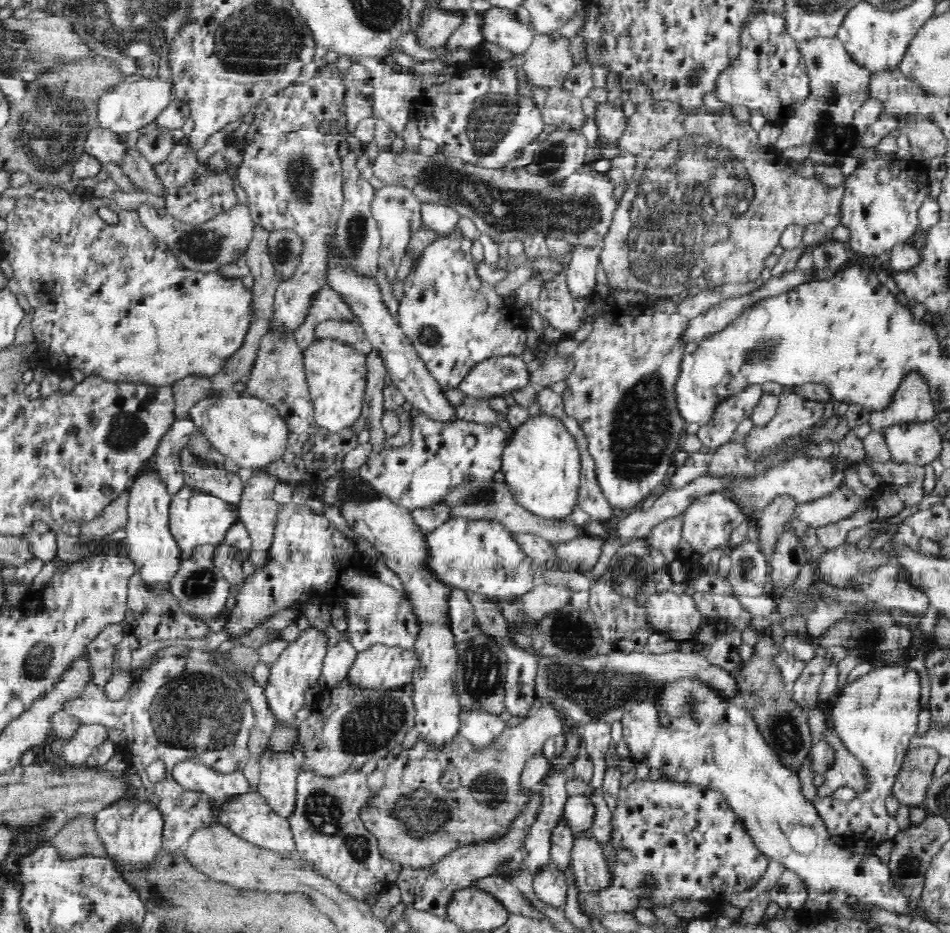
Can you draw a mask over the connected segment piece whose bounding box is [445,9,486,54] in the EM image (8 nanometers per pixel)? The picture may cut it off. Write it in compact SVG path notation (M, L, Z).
M470 9L462 22L462 26L450 35L445 43L445 49L448 54L458 48L470 50L478 44L484 44L484 12L476 12Z

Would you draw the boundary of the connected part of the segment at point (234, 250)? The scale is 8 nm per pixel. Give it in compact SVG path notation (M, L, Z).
M239 201L227 211L211 216L208 221L193 225L175 219L167 213L160 216L156 209L147 204L140 206L137 211L142 224L175 254L184 267L204 273L218 273L222 266L238 264L240 260L245 260L245 252L254 236L254 226L257 225L252 220L246 204Z

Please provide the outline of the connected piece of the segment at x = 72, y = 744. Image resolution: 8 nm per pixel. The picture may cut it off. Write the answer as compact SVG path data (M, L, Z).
M84 724L78 728L76 736L66 741L61 748L61 760L72 766L85 766L92 750L108 740L108 727L100 724Z

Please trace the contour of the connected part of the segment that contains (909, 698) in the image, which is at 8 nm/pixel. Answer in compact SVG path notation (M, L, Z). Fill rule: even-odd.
M888 666L873 669L863 677L847 683L834 698L834 706L830 710L833 731L861 766L861 771L865 774L865 789L857 792L852 800L846 802L836 801L831 796L826 798L814 796L814 807L822 816L832 836L841 836L845 840L872 840L872 842L880 843L892 840L893 836L899 832L899 824L889 815L885 800L892 796L898 772L911 749L911 740L917 734L918 713L921 710L920 689L920 678L915 670Z

